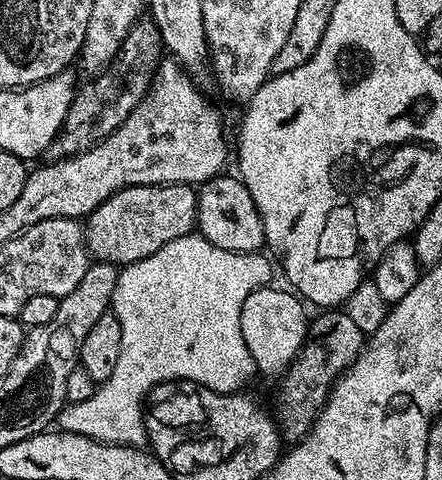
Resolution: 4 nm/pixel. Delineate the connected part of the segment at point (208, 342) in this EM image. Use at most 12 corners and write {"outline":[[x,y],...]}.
{"outline":[[198,233],[126,264],[121,357],[58,430],[143,447],[156,383],[257,371],[241,305],[263,253]]}

